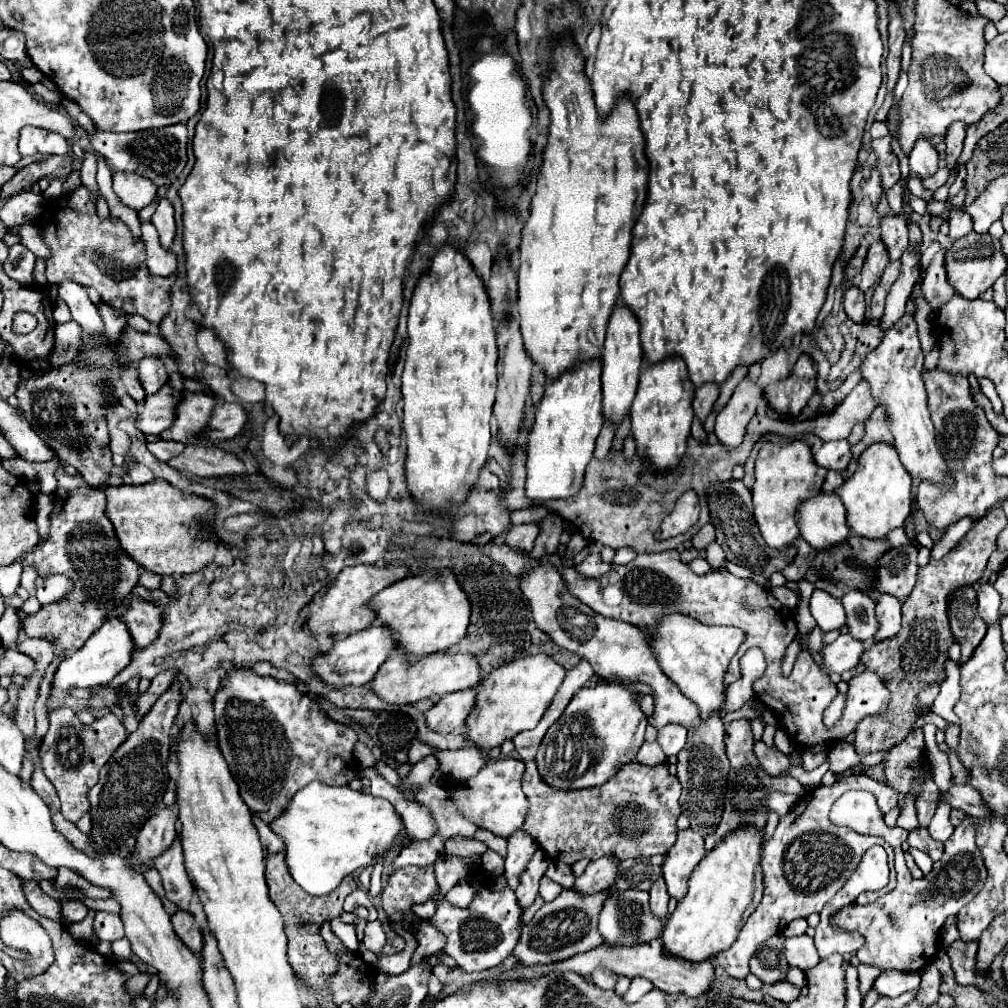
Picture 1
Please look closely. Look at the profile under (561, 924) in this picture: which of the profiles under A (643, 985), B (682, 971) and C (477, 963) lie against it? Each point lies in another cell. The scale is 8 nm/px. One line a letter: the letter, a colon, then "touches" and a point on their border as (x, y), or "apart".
A: apart
B: touches (561, 960)
C: touches (518, 939)

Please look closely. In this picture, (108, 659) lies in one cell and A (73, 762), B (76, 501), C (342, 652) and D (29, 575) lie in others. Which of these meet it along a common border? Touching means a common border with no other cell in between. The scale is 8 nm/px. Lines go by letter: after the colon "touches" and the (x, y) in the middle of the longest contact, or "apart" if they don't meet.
A: touches (56, 708)
B: touches (89, 637)
C: apart
D: apart

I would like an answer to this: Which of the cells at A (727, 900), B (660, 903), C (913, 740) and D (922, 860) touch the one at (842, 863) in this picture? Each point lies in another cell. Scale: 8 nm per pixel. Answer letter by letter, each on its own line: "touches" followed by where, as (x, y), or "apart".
A: touches (756, 906)
B: apart
C: touches (894, 789)
D: apart

